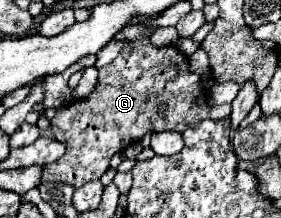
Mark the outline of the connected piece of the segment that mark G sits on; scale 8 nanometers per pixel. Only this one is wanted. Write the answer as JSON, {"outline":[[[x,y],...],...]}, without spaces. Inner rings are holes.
{"outline":[[[136,39],[132,49],[124,49],[110,65],[98,69],[98,73],[100,77],[90,97],[74,99],[70,105],[56,109],[50,129],[56,139],[66,143],[66,153],[42,169],[40,185],[60,181],[78,189],[88,181],[100,179],[110,167],[112,155],[138,143],[146,133],[182,133],[202,119],[230,115],[230,105],[220,109],[206,105],[200,75],[190,73],[188,57],[172,45],[156,49],[148,39]]]}

